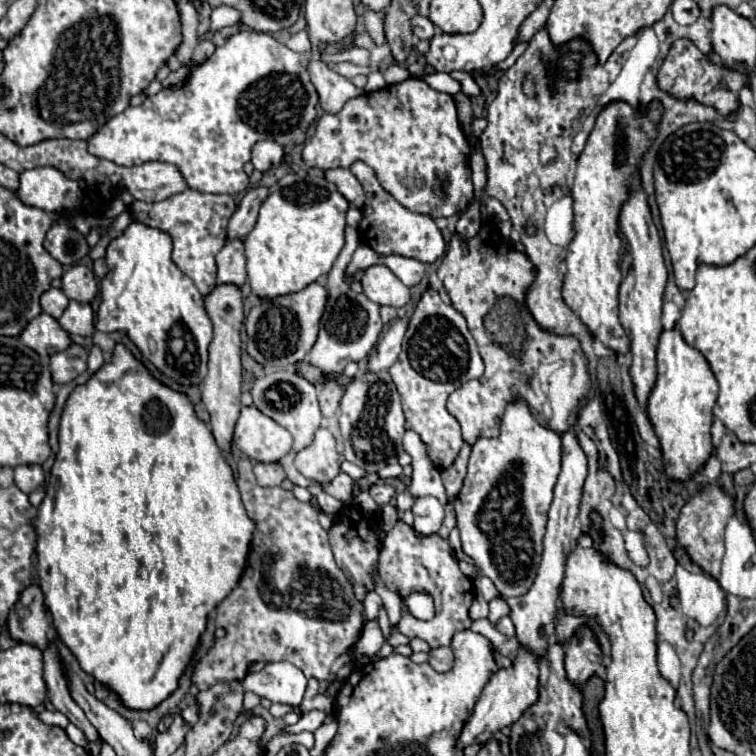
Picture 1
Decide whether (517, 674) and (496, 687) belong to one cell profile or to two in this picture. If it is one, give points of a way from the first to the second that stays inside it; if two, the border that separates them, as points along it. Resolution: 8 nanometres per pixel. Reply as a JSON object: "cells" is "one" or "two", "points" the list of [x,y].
{"cells":"one","points":[[521,678]]}

